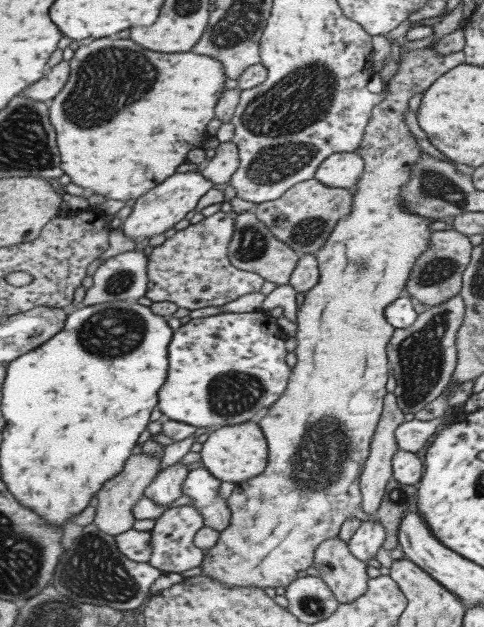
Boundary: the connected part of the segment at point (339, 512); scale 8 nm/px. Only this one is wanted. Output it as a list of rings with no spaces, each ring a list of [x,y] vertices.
[[[430,46],[423,47],[421,49],[415,49],[413,51],[405,51],[400,53],[400,59],[397,72],[391,77],[391,80],[384,85],[387,88],[387,92],[384,92],[385,98],[379,104],[371,109],[371,116],[368,123],[365,125],[360,145],[355,152],[362,158],[364,167],[357,181],[357,190],[351,190],[352,205],[351,212],[337,221],[337,224],[333,227],[331,234],[326,238],[326,241],[321,245],[319,250],[314,252],[314,257],[318,266],[319,280],[304,294],[303,302],[299,306],[299,310],[295,312],[297,320],[297,331],[295,332],[296,346],[293,353],[296,354],[295,366],[291,368],[291,375],[289,375],[289,383],[285,387],[284,393],[271,405],[269,408],[265,408],[263,413],[260,414],[256,421],[259,428],[262,431],[263,437],[266,441],[267,448],[267,464],[262,470],[261,474],[253,478],[248,478],[241,482],[234,483],[231,494],[226,499],[226,505],[230,510],[230,519],[225,530],[219,532],[217,540],[213,546],[205,550],[203,560],[199,567],[202,568],[201,576],[207,576],[215,582],[223,583],[227,587],[259,587],[263,588],[277,588],[279,586],[285,588],[293,580],[296,580],[296,574],[299,570],[305,570],[312,566],[314,552],[317,546],[328,538],[338,536],[338,530],[340,526],[345,522],[347,518],[358,518],[360,521],[373,520],[378,521],[376,517],[365,514],[362,511],[361,493],[358,487],[359,475],[364,465],[365,459],[368,457],[369,444],[374,432],[375,425],[380,417],[383,405],[383,397],[385,392],[385,383],[389,377],[389,365],[386,358],[385,346],[391,338],[393,333],[393,327],[389,325],[389,322],[385,321],[383,310],[389,303],[394,302],[403,293],[403,287],[407,278],[409,278],[409,271],[418,254],[421,254],[427,243],[429,242],[429,223],[433,222],[429,218],[423,218],[416,214],[411,214],[408,210],[404,210],[402,206],[402,198],[400,198],[400,188],[406,183],[409,178],[409,171],[413,163],[416,163],[421,150],[415,144],[415,141],[410,137],[411,132],[408,130],[407,125],[403,120],[403,113],[405,109],[408,109],[408,100],[415,94],[423,94],[423,91],[444,72],[451,70],[454,66],[464,63],[464,54],[462,50],[453,51],[449,54],[436,54],[434,48]]]

